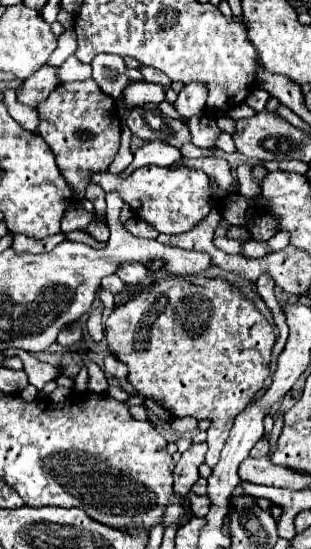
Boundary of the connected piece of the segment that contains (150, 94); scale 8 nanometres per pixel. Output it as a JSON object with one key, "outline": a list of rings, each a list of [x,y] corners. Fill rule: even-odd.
{"outline":[[[130,82],[128,88],[124,90],[124,102],[128,106],[138,106],[138,104],[160,104],[164,102],[166,90],[162,84],[150,84],[150,82]]]}

